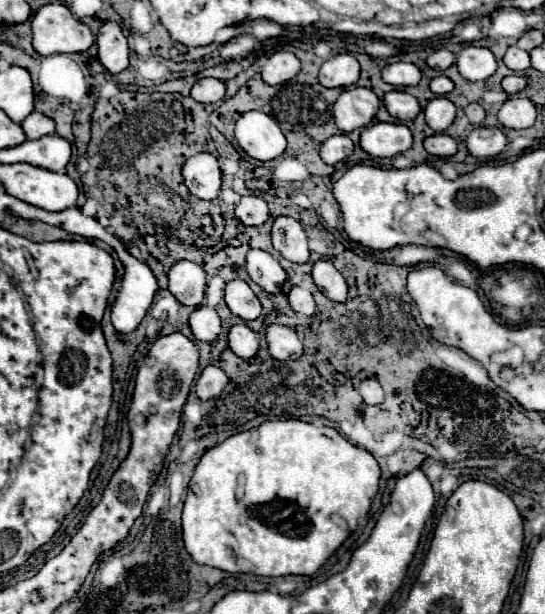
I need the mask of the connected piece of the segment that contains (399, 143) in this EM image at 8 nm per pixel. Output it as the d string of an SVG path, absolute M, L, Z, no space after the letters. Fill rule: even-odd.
M373 123L361 133L361 149L371 157L385 159L405 153L411 143L411 131L403 123Z

